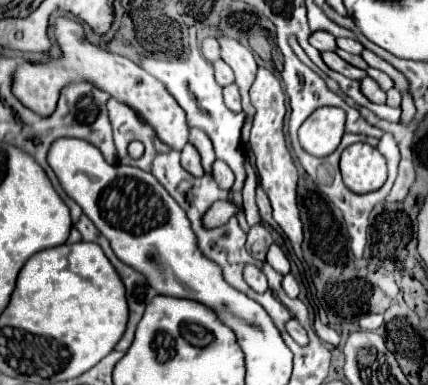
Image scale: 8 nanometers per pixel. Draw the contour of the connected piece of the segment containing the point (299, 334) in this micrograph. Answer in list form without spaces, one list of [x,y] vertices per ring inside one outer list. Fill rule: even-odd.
[[[292,318],[288,324],[286,324],[286,330],[288,334],[300,344],[300,346],[308,346],[308,336],[306,336],[306,330]]]

